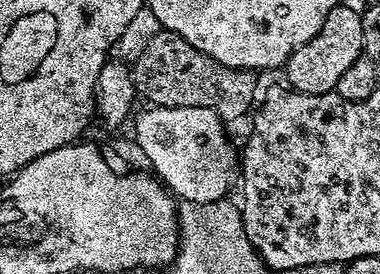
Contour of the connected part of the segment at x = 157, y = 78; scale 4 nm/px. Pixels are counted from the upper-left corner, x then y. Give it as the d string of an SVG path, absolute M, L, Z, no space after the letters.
M162 28L134 61L133 77L138 93L147 94L148 103L156 106L207 106L224 120L241 117L247 105L257 98L256 71L238 70L218 62L174 31Z

